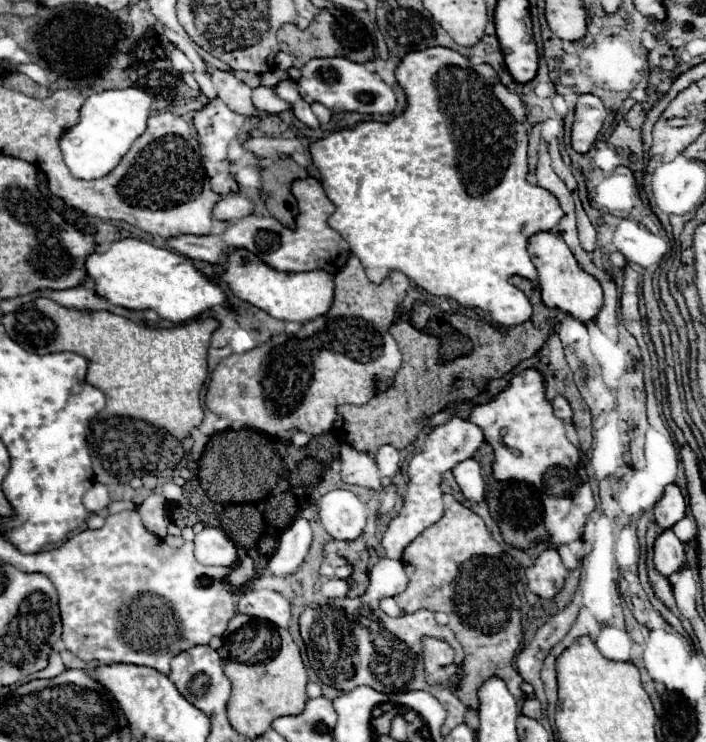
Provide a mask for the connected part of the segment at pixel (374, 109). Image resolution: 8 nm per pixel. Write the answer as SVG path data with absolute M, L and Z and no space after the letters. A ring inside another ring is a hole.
M344 57L312 59L302 67L298 79L298 91L306 103L322 103L334 113L366 113L366 115L388 115L396 107L394 91L364 65L348 61Z

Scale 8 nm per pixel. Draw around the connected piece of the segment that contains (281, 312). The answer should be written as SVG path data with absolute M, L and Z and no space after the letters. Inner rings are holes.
M238 249L228 255L228 265L224 269L222 281L228 283L232 293L242 301L256 305L274 319L280 321L298 321L306 323L316 317L322 317L334 301L334 277L326 271L308 271L308 273L282 273L268 269L252 253Z

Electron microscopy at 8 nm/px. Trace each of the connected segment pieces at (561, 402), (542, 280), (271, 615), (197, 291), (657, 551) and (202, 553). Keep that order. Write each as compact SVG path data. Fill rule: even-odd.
M554 397L552 399L552 407L554 407L554 415L558 417L558 419L562 419L562 421L570 421L572 419L572 409L570 409L570 405L568 405L568 401L564 399L564 397Z
M536 233L536 237L530 237L528 241L528 253L532 257L532 263L538 269L538 283L542 287L542 301L548 309L560 309L568 315L572 315L576 321L588 323L596 319L596 315L602 309L602 289L600 283L594 277L588 277L572 257L572 251L564 241L560 241L558 233Z
M250 589L240 597L238 613L258 619L276 619L276 625L288 627L290 603L272 589L262 589L262 591Z
M122 239L112 243L104 253L92 253L86 269L88 277L96 283L96 291L110 303L138 311L154 309L162 319L172 323L184 323L216 305L230 307L228 295L202 275L188 257L140 239Z
M666 529L654 543L654 567L660 575L670 577L672 573L678 573L686 563L684 557L684 545L678 541L678 537Z
M212 527L204 529L202 533L196 535L194 545L196 545L196 559L202 565L232 567L238 561L238 551L222 529Z

